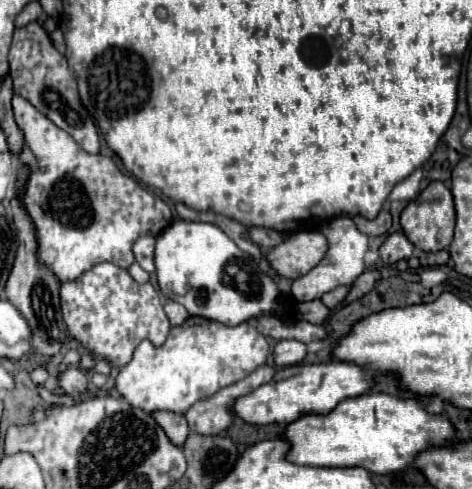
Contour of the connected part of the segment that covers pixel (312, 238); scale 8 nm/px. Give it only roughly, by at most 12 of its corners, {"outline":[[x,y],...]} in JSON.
{"outline":[[320,231],[290,235],[266,255],[278,275],[296,279],[328,249]]}

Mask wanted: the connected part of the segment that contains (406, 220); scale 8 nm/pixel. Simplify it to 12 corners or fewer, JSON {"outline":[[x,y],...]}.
{"outline":[[442,181],[410,201],[400,225],[422,251],[454,233],[454,201]]}

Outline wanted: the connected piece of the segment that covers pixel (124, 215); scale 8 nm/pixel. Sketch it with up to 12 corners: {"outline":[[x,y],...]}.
{"outline":[[22,95],[18,193],[60,283],[170,225],[170,207]]}

